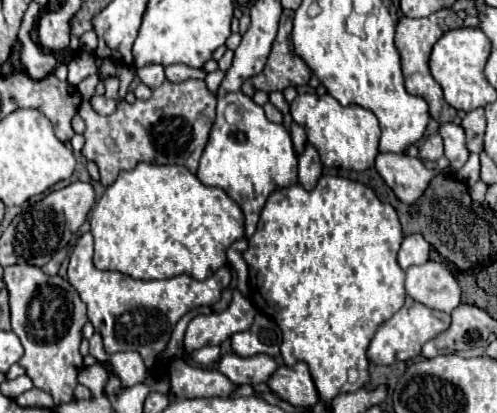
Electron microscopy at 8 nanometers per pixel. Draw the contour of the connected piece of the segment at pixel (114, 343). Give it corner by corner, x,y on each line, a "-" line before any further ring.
84,233
70,255
68,281
88,305
88,319
102,335
106,353
138,351
144,357
150,373
154,371
156,357
166,347
178,319
192,307
214,305
220,299
220,291
230,283
228,267
222,267
204,281
190,275
176,275
162,281
138,281
124,273
98,271
92,263
92,247
92,235

